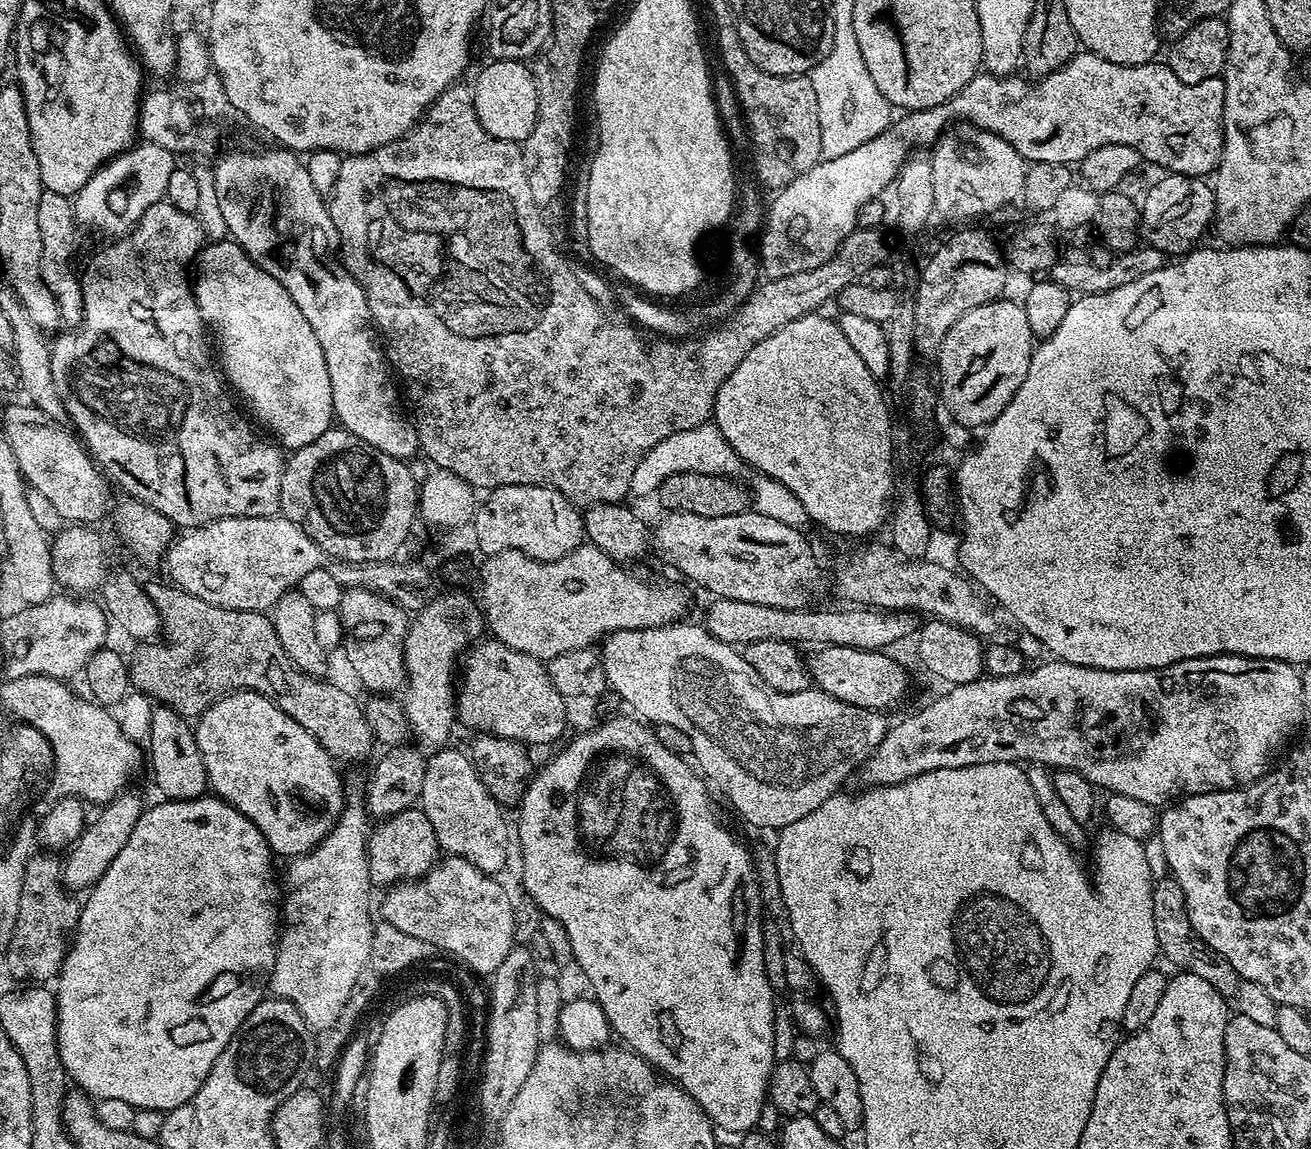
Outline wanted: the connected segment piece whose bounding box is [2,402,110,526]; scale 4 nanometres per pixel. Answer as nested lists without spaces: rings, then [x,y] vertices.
[[[21,402],[5,410],[2,436],[8,441],[10,450],[14,450],[14,458],[18,458],[18,466],[29,489],[47,497],[64,522],[76,526],[92,526],[97,523],[95,520],[102,519],[104,515],[105,519],[109,515],[109,481],[102,475],[83,443],[64,427],[61,421],[42,414],[42,410],[33,404]]]

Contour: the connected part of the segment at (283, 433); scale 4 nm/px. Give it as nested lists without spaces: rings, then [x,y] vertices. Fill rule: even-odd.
[[[225,238],[209,243],[201,251],[194,272],[194,291],[205,325],[216,331],[216,340],[220,343],[218,360],[230,388],[232,383],[231,391],[248,400],[253,414],[276,435],[275,443],[281,449],[295,450],[310,446],[310,442],[317,440],[327,428],[333,427],[332,391],[330,374],[326,371],[326,354],[322,354],[322,345],[314,330],[310,330],[310,322],[306,322],[302,310],[294,306],[294,298],[286,294],[286,286],[282,286],[278,278],[266,274],[266,270],[258,267],[239,244]]]

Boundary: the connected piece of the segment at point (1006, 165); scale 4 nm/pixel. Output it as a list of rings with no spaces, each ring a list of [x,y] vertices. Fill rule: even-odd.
[[[960,126],[945,131],[931,149],[930,159],[935,211],[948,220],[972,222],[975,216],[984,216],[987,212],[988,215],[995,214],[998,209],[1007,208],[1021,199],[1026,161],[1010,142],[985,128]]]

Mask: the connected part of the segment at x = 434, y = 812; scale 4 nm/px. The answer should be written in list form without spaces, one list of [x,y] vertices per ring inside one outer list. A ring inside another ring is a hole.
[[[452,747],[437,749],[427,757],[426,774],[423,775],[418,801],[419,807],[429,819],[430,826],[434,827],[435,837],[438,838],[443,853],[461,857],[488,875],[498,874],[510,854],[510,828],[504,816],[505,809],[486,790],[471,757],[465,751],[462,753]]]

